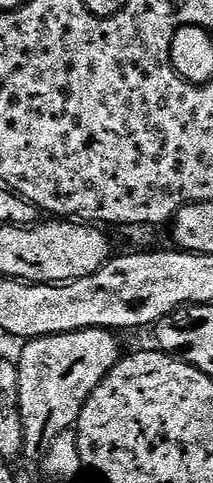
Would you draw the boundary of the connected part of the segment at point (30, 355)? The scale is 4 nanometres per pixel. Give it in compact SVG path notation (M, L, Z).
M88 327L82 331L30 339L22 346L25 348L16 364L19 373L19 409L23 421L23 455L26 460L44 459L51 441L76 424L93 390L123 358L121 343L116 337L112 330L104 327Z

